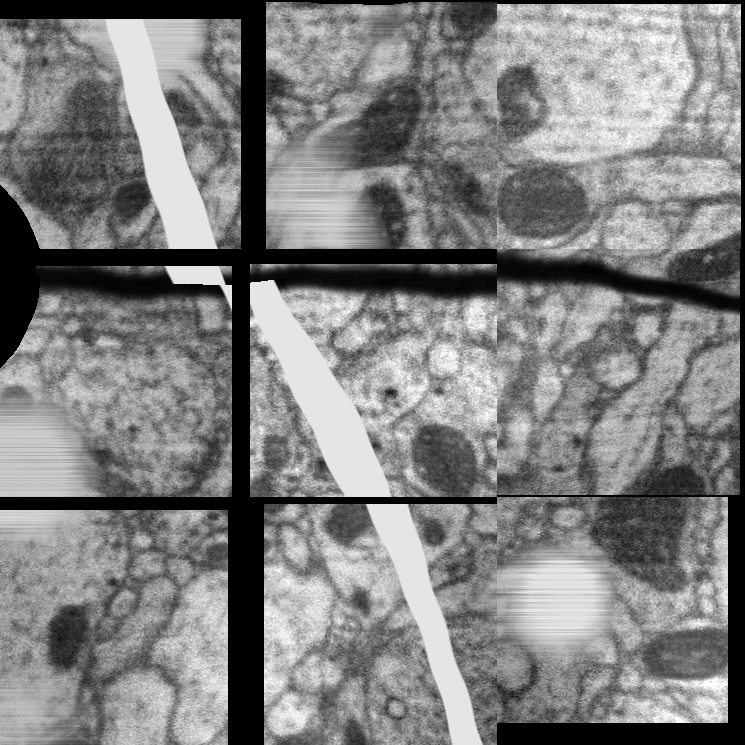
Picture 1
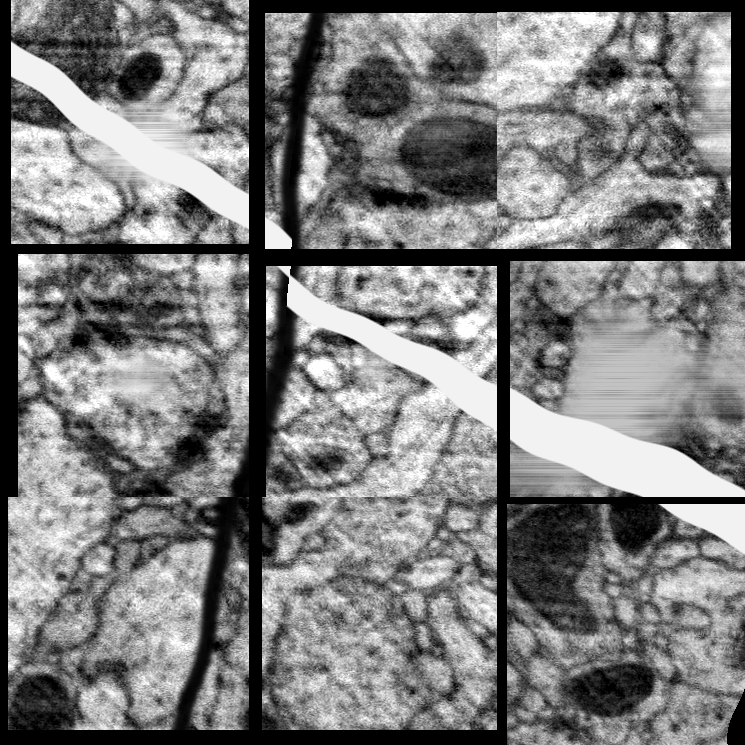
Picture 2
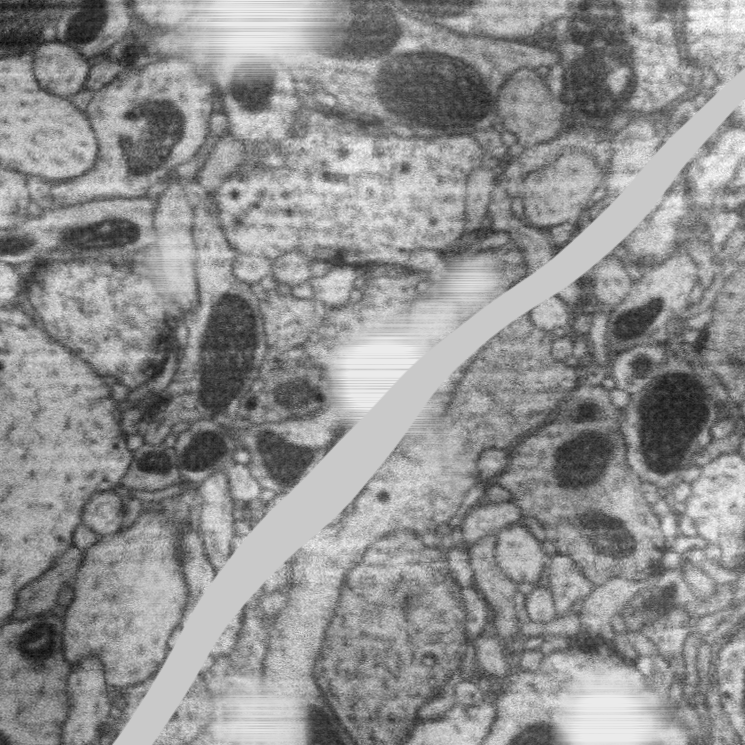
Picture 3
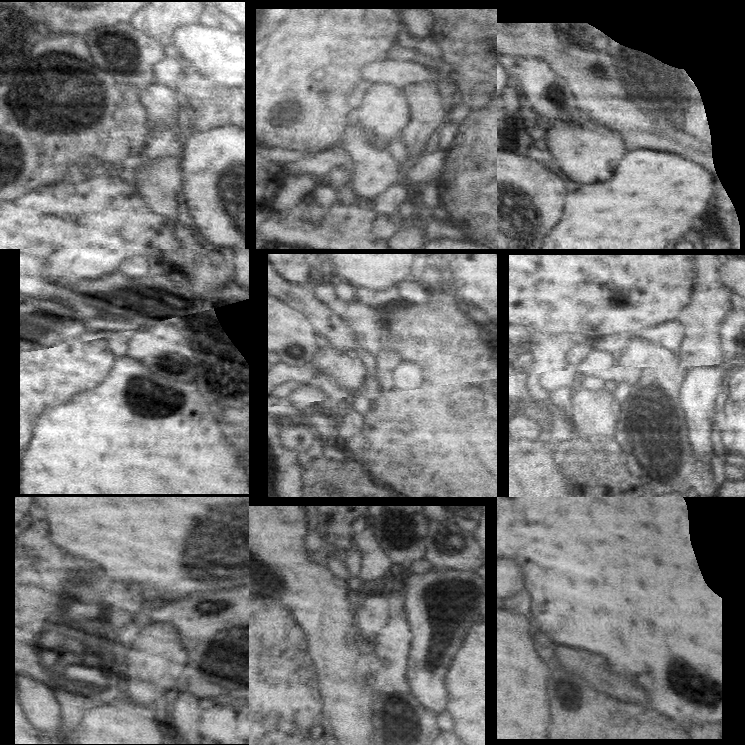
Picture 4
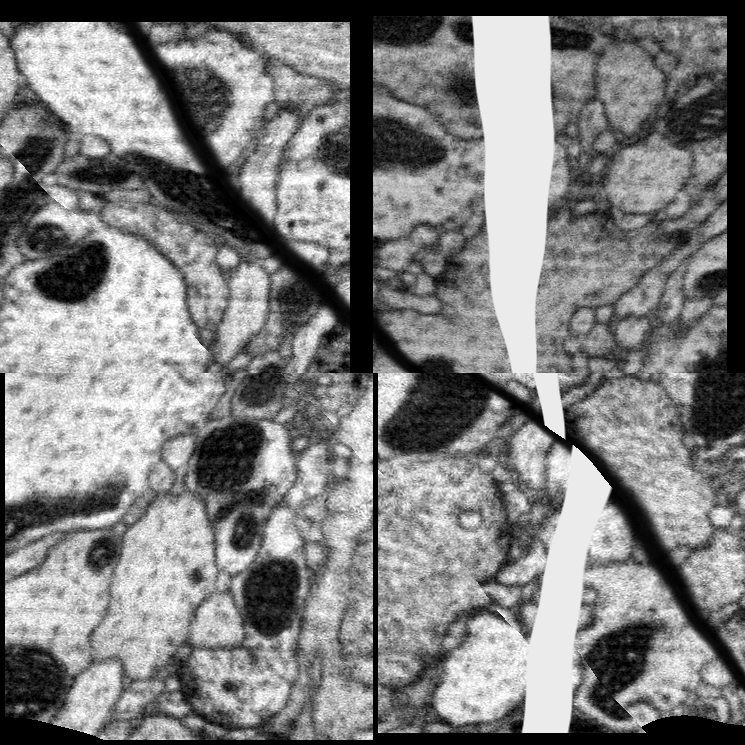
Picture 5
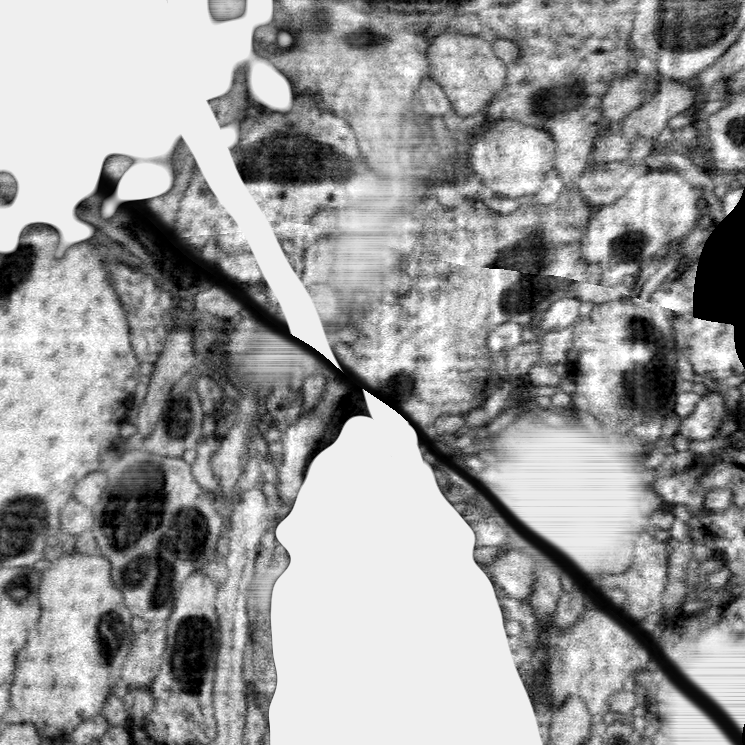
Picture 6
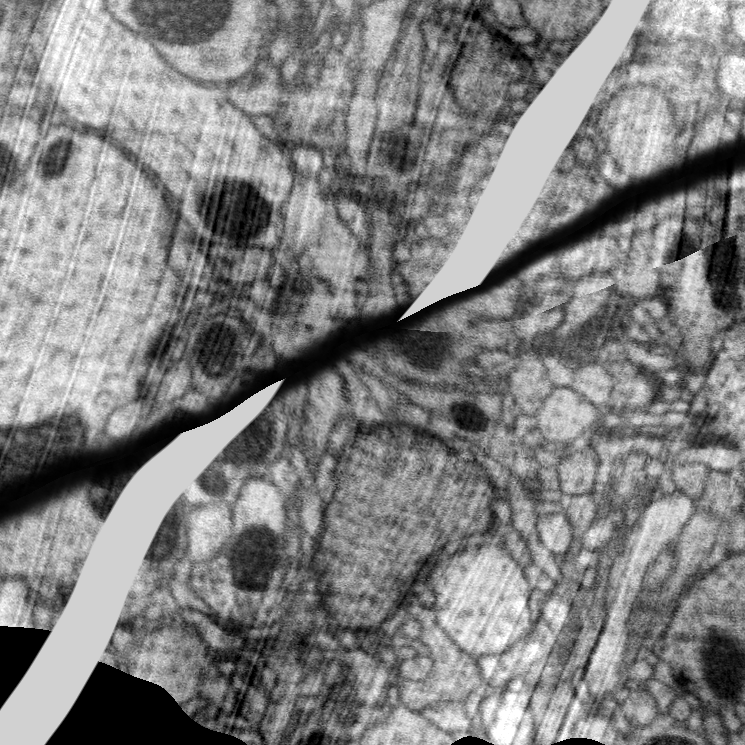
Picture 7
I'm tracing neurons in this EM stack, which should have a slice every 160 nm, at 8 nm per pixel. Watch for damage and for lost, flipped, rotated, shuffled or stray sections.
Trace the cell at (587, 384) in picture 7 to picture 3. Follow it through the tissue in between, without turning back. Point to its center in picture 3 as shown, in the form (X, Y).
(486, 518)

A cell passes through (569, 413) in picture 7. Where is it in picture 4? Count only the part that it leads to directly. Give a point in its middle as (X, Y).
(383, 113)

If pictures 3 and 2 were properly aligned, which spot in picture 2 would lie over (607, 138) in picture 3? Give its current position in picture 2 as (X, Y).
(608, 210)

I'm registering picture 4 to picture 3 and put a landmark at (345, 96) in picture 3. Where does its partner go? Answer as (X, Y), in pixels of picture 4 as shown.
(66, 173)

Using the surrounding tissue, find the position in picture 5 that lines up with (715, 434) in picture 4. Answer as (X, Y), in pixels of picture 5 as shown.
(227, 305)

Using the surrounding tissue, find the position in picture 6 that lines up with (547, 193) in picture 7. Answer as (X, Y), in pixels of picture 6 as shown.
(436, 216)

